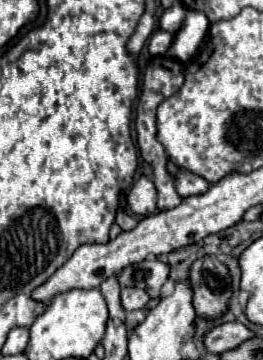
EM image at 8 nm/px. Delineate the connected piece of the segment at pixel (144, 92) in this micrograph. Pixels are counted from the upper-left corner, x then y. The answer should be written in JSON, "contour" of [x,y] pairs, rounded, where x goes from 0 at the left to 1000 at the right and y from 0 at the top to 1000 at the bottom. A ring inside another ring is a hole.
{"contour":[[[582,158],[559,175],[559,186],[551,186],[551,203],[544,203],[544,247],[536,247],[536,269],[521,281],[521,331],[513,331],[521,397],[529,397],[529,414],[536,414],[544,442],[582,464],[582,508],[589,508],[597,536],[605,536],[597,575],[612,586],[620,581],[673,575],[688,564],[688,547],[665,531],[658,492],[635,481],[635,431],[627,431],[627,414],[597,392],[597,325],[589,325],[589,308],[597,308],[597,297],[605,297],[605,286],[620,275],[635,275],[665,253],[681,253],[681,242],[696,236],[696,225],[703,225],[703,186],[673,164],[658,164],[658,158]]]}

